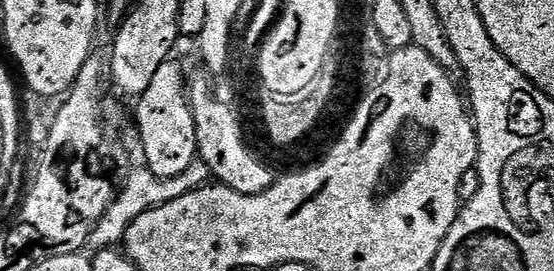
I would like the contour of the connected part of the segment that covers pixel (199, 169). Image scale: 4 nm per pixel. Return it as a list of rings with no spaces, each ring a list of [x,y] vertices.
[[[200,160],[193,162],[186,172],[173,178],[159,178],[151,173],[148,167],[139,166],[139,168],[130,172],[126,182],[125,191],[121,191],[111,201],[104,217],[101,218],[98,225],[93,229],[92,236],[89,238],[88,247],[93,250],[110,249],[118,245],[126,234],[127,228],[145,211],[151,211],[155,207],[169,203],[171,200],[179,199],[191,191],[199,190],[202,186],[208,185],[211,175],[208,166]]]

